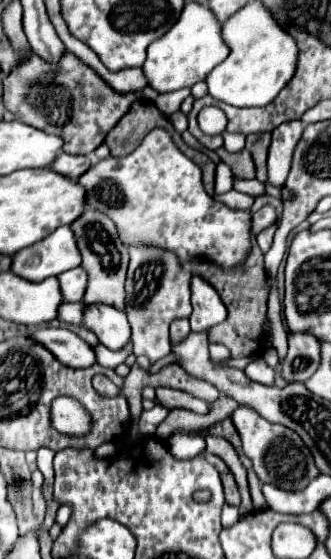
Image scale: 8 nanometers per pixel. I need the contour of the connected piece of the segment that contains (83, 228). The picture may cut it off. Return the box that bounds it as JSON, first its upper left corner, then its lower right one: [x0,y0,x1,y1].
[70,208,128,310]

